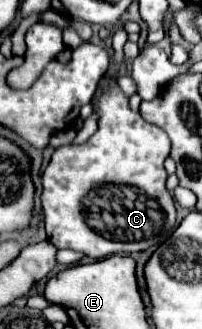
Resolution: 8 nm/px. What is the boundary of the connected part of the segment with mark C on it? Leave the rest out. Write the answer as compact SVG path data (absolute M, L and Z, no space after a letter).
M106 74L100 80L100 86L104 86L102 94L92 98L96 116L100 118L96 134L80 146L58 148L42 174L42 210L48 240L60 250L78 250L94 260L108 258L112 254L142 252L150 246L158 246L170 238L176 220L174 198L166 190L168 174L164 170L164 160L170 154L170 138L130 108L128 96L120 90L114 76Z

